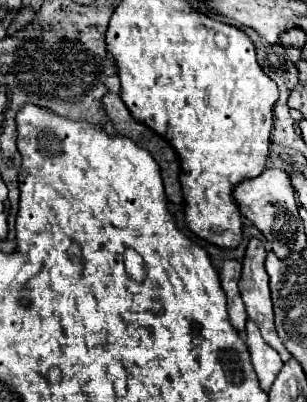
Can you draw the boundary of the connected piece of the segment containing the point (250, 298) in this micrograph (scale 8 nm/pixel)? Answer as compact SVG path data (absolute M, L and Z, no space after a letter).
M250 237L242 261L242 277L238 287L246 305L246 313L260 327L264 341L280 353L282 361L288 361L290 353L286 351L274 329L274 315L272 315L272 301L270 301L268 273L264 269L264 259L266 259L264 243L256 237Z

